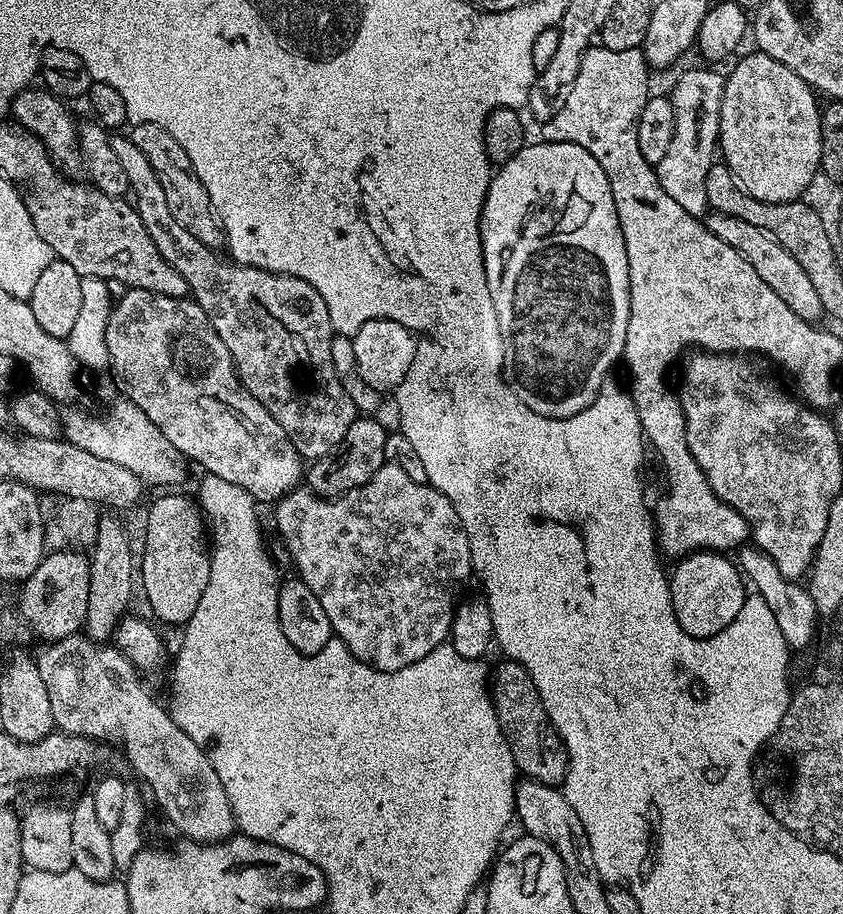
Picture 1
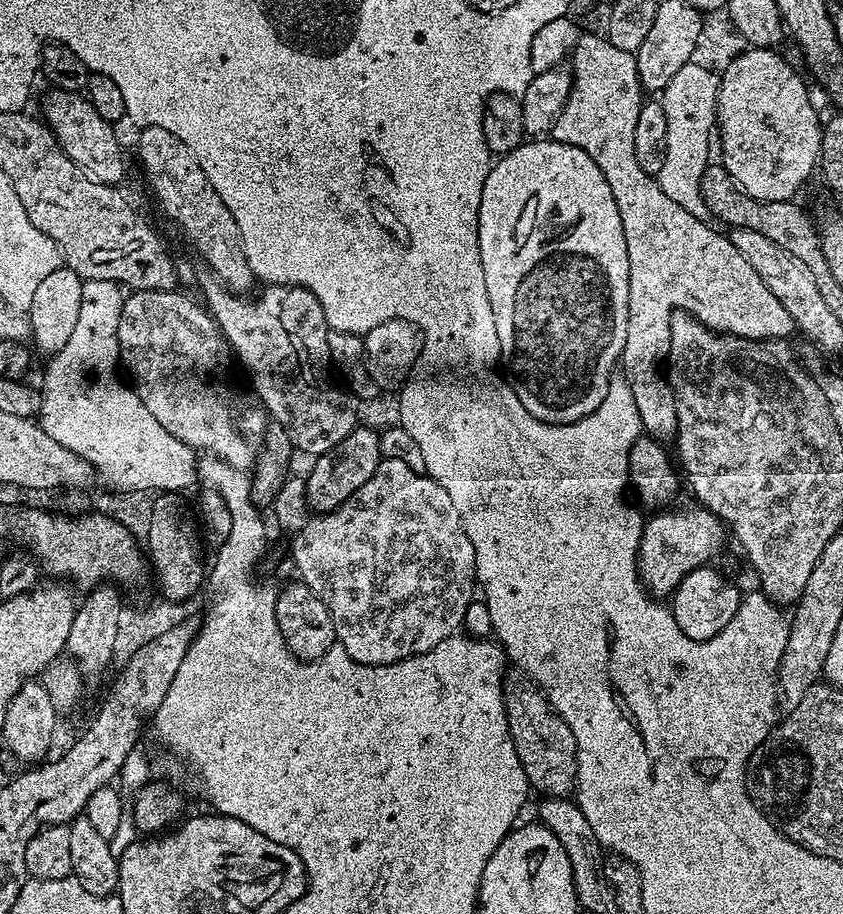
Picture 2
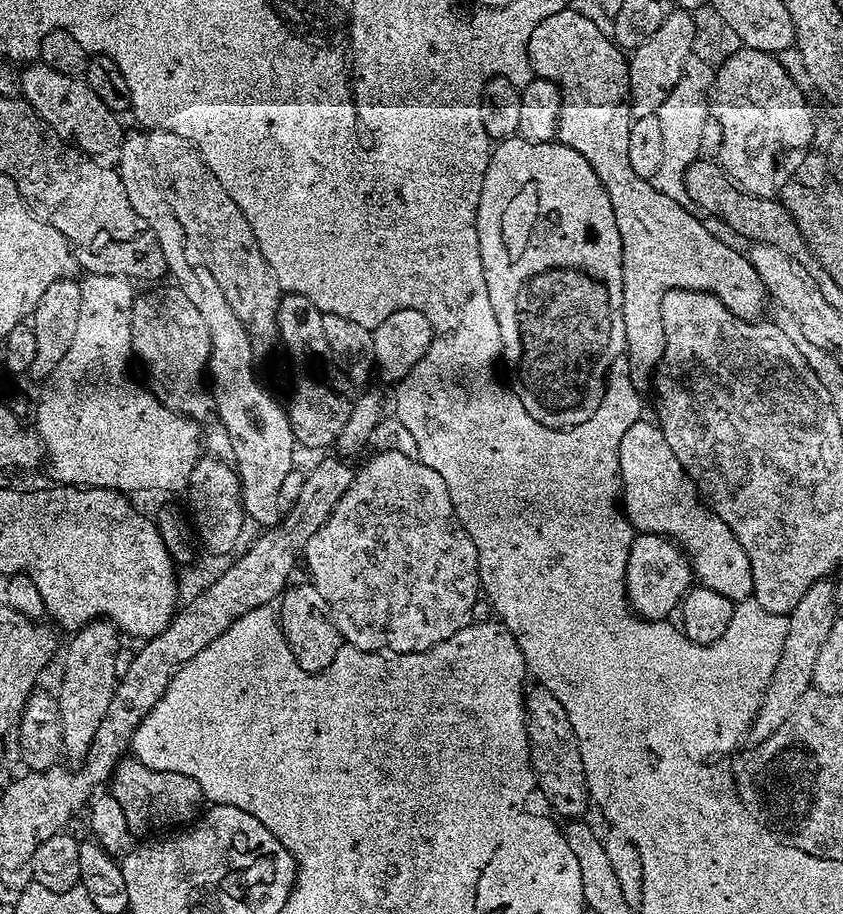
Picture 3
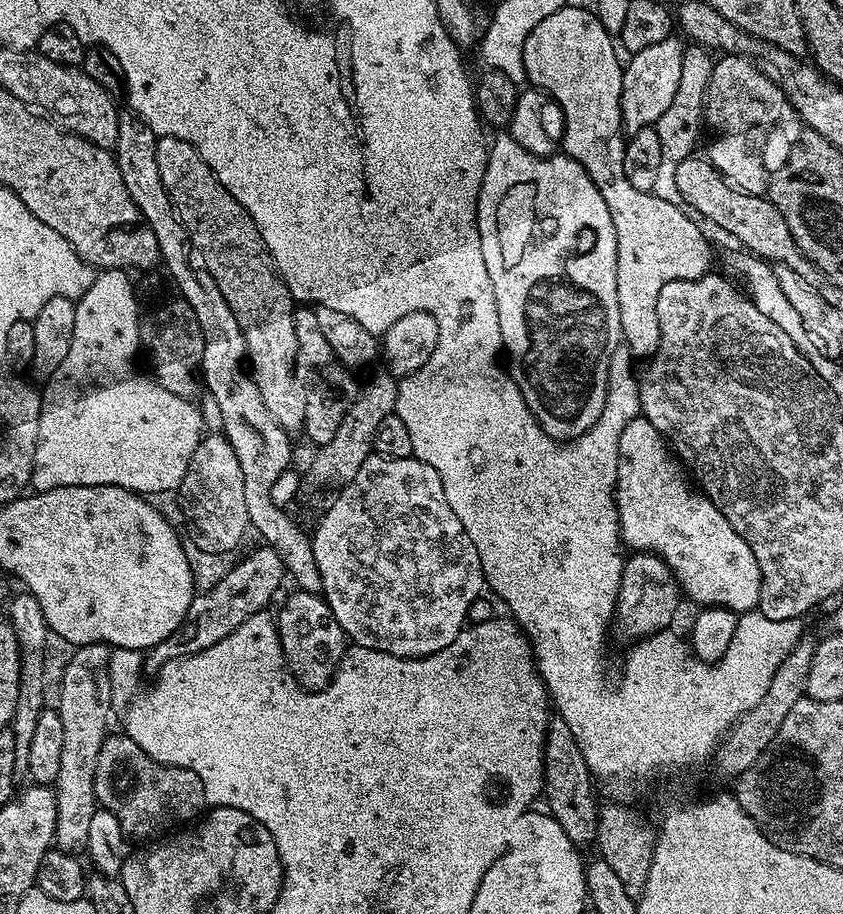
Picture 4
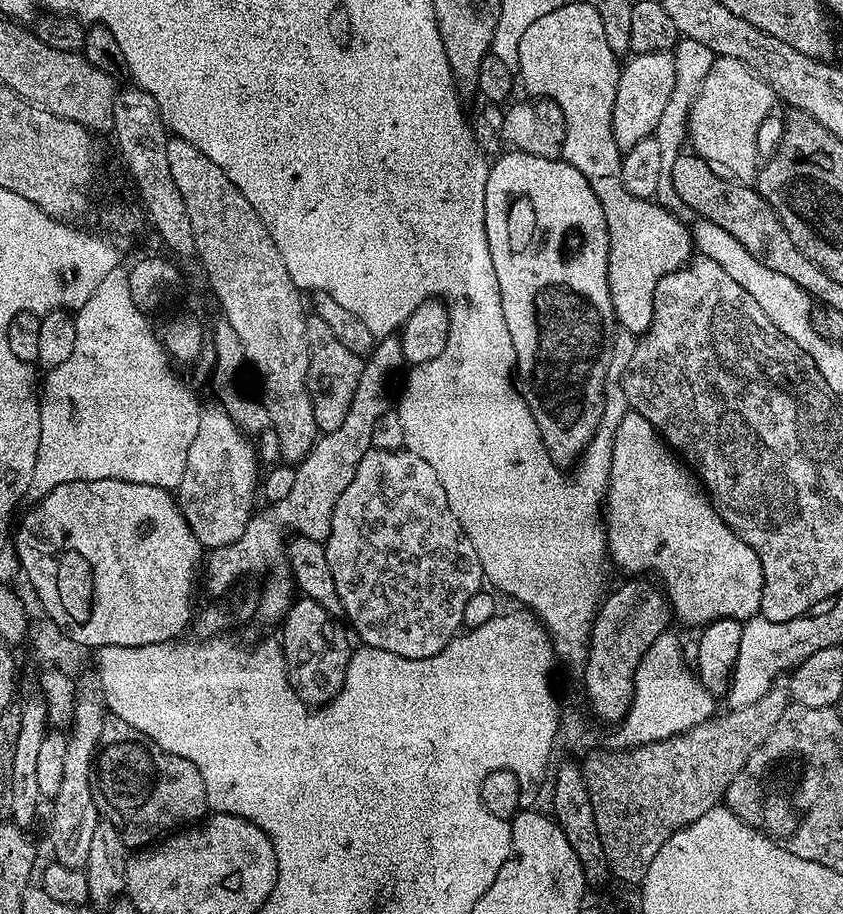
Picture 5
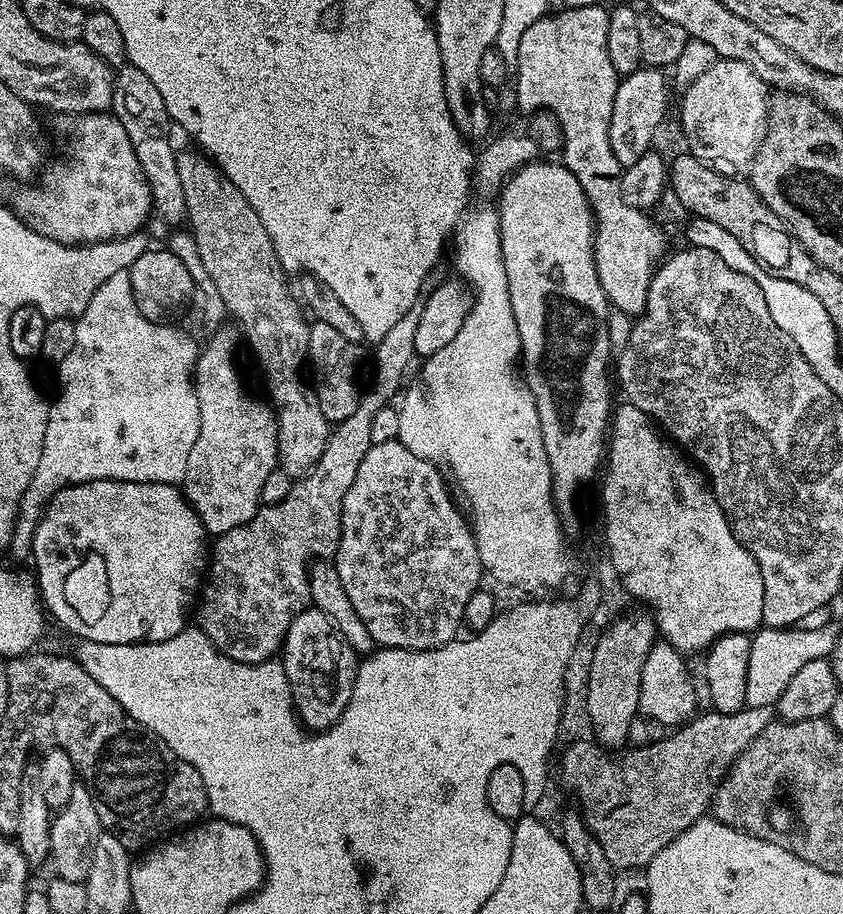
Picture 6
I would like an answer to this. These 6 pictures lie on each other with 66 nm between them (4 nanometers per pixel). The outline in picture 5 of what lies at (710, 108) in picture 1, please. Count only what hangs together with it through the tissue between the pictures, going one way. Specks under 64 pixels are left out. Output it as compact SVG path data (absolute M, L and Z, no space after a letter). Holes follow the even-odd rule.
M694 38L677 40L671 55L674 62L673 96L664 107L662 118L659 119L654 133L658 146L662 146L662 174L658 177L658 190L654 199L667 212L674 214L690 226L698 217L694 214L694 210L690 210L690 206L686 206L686 202L682 202L682 198L678 198L678 190L674 190L672 181L672 167L682 154L683 148L680 147L685 147L688 138L688 115L692 100L698 98L698 90L702 90L702 82L706 82L706 74L710 74L710 66L714 66L717 56L712 53L710 46L702 46L702 42L694 42Z

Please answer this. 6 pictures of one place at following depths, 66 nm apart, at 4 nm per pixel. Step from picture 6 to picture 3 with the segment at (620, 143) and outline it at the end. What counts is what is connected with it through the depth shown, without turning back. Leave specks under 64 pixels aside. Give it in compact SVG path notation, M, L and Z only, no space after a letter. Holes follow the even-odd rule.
M672 10L665 15L662 26L658 26L642 46L633 49L628 58L628 98L633 119L653 116L659 111L668 92L677 85L686 58L692 54L694 36L693 13Z

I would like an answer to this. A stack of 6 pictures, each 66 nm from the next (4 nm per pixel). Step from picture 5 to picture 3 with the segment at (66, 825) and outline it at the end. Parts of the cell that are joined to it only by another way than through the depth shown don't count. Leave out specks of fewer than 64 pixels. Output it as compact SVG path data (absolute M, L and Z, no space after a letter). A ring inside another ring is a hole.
M107 618L92 620L83 628L75 629L71 636L72 641L64 652L58 699L62 714L64 756L72 759L72 762L79 762L90 750L90 742L94 742L94 734L98 734L98 725L102 718L106 718L106 710L110 710L110 698L114 698L118 679L116 659L122 651L122 636L116 625Z

